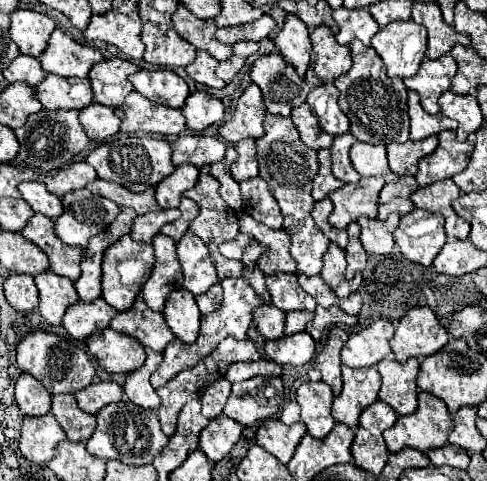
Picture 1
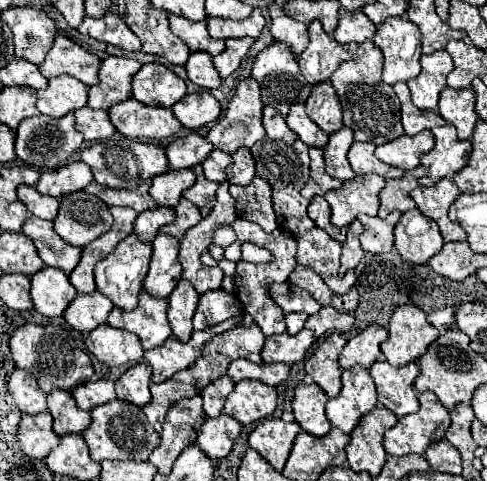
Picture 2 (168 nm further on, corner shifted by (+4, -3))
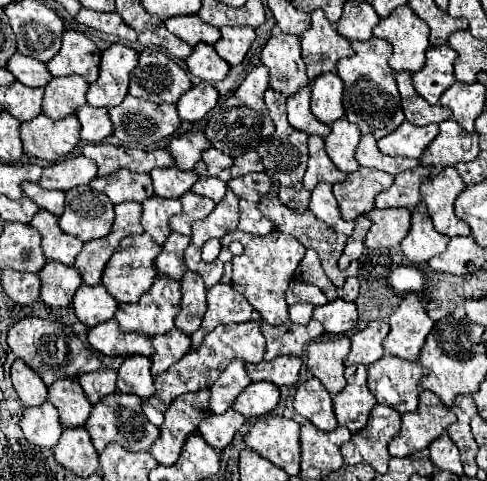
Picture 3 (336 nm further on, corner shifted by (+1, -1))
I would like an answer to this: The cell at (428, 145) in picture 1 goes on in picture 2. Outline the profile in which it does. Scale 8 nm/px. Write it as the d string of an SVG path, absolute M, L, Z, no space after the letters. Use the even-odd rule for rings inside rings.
M419 132L415 136L399 136L383 146L377 146L375 156L391 166L411 170L419 166L419 156L427 154L433 148L433 132Z

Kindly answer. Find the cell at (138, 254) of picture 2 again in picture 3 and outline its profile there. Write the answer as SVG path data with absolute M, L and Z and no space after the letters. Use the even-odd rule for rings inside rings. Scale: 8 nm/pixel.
M132 234L126 236L116 252L112 254L112 258L108 260L104 274L102 274L102 286L122 304L122 302L138 302L142 292L146 292L154 278L156 278L156 266L154 266L154 258L160 254L160 246L148 236L148 234Z

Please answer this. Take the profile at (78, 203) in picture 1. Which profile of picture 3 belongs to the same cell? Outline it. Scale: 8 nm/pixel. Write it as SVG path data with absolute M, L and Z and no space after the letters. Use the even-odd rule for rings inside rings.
M76 186L66 192L66 210L60 216L60 228L66 234L90 242L104 238L114 222L114 206L106 194L90 186Z

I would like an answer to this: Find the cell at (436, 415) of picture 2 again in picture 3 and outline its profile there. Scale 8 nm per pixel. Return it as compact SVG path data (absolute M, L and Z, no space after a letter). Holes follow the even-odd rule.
M422 390L416 412L402 416L400 432L390 440L390 456L410 456L426 450L454 422L450 408L430 390Z

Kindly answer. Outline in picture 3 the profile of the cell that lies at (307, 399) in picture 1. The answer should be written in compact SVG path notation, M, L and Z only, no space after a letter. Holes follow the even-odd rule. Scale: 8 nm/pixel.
M310 378L296 388L294 410L322 432L332 432L338 426L332 410L332 398L318 378Z

